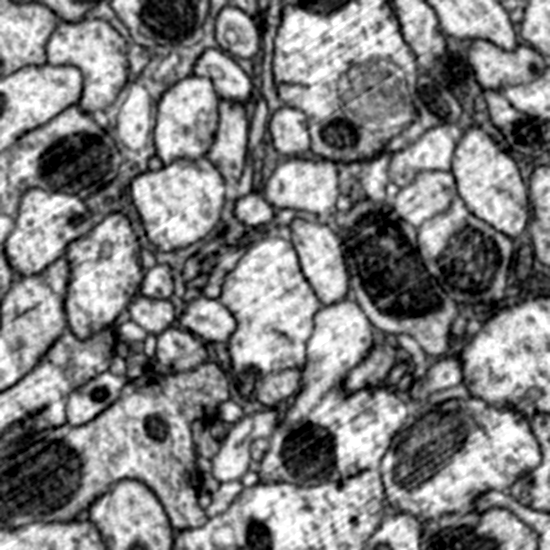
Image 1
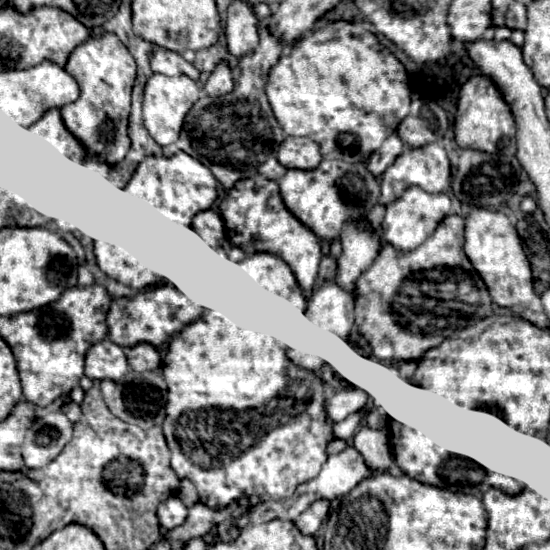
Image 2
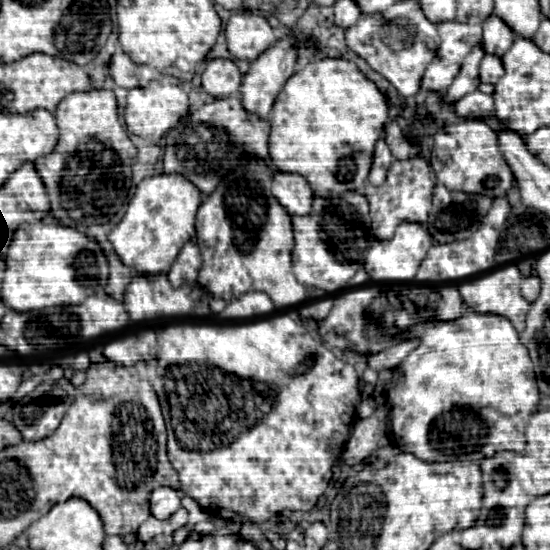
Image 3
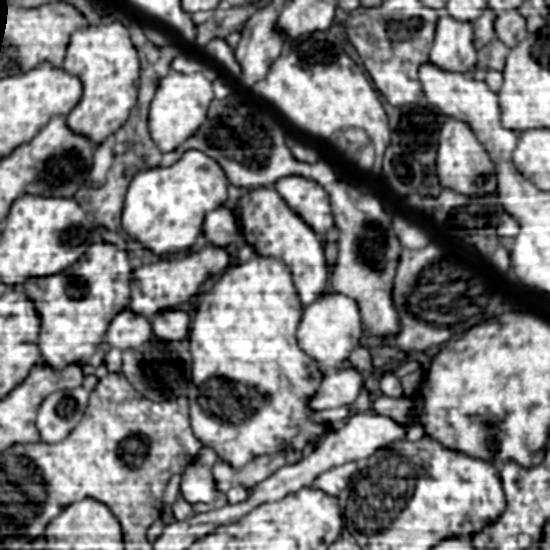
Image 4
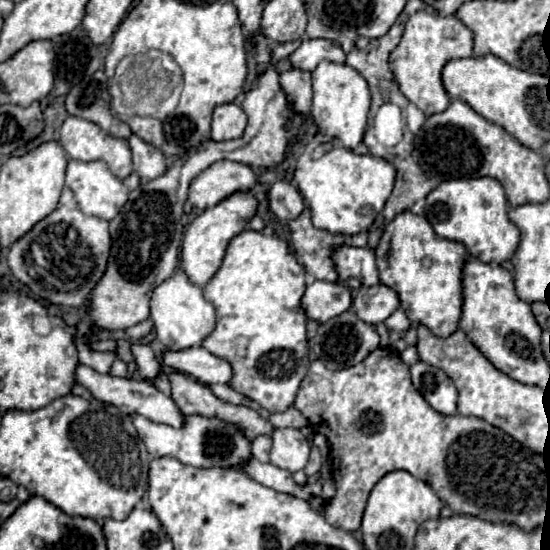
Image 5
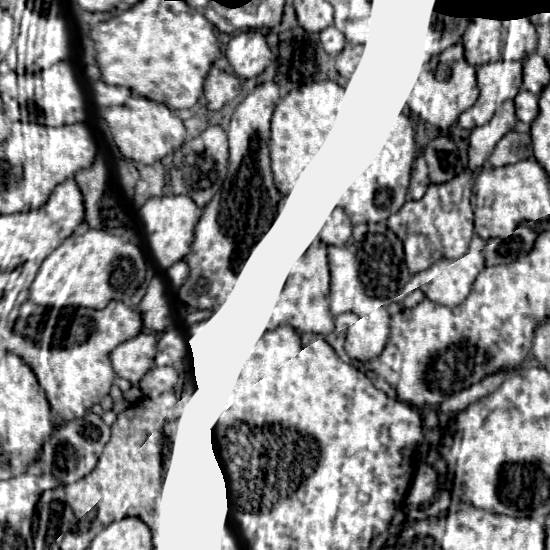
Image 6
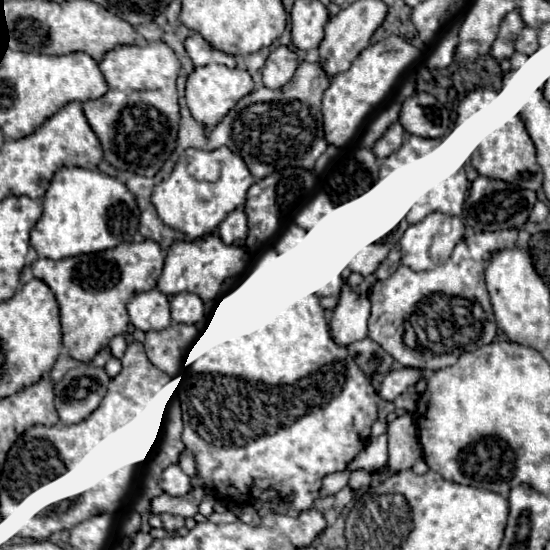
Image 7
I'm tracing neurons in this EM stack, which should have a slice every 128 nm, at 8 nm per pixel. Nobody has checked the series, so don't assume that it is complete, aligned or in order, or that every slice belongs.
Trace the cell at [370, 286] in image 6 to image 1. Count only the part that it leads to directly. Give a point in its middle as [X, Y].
[310, 185]

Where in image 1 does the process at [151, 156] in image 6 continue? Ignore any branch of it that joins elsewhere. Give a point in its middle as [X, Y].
[188, 120]

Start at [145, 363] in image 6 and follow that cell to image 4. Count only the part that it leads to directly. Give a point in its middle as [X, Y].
[128, 331]

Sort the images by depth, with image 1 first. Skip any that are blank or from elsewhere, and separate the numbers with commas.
1, 5, 4, 2, 7, 3, 6

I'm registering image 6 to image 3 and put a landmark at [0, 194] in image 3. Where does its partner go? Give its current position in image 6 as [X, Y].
[46, 204]

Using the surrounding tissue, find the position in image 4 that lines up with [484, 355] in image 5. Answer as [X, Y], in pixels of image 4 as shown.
[16, 377]

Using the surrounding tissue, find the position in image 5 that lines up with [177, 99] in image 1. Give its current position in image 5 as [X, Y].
[343, 89]

